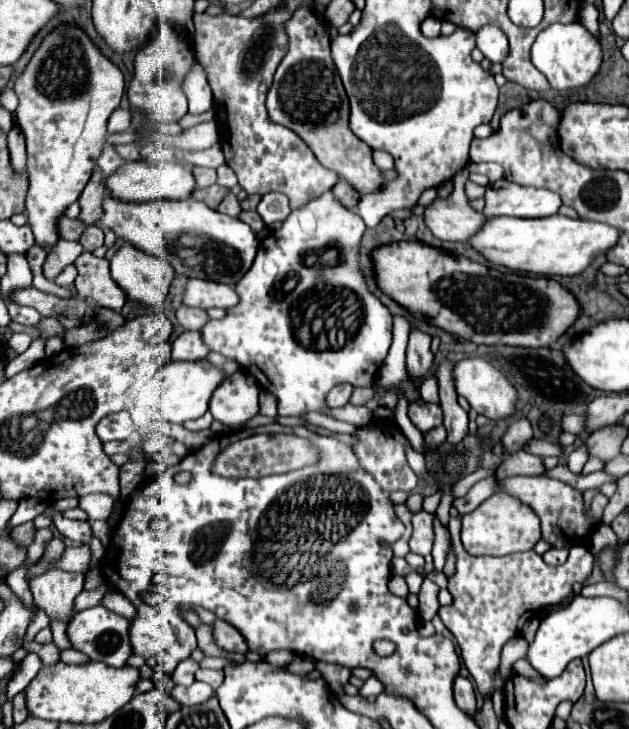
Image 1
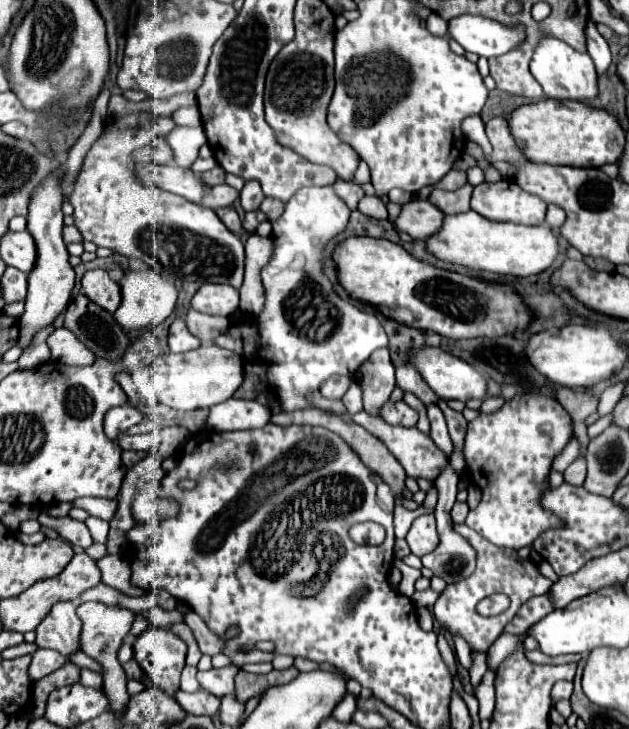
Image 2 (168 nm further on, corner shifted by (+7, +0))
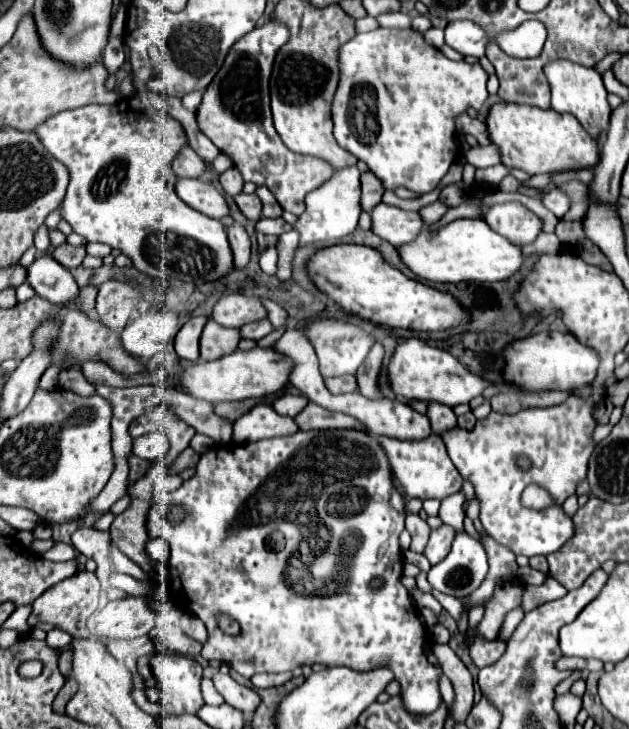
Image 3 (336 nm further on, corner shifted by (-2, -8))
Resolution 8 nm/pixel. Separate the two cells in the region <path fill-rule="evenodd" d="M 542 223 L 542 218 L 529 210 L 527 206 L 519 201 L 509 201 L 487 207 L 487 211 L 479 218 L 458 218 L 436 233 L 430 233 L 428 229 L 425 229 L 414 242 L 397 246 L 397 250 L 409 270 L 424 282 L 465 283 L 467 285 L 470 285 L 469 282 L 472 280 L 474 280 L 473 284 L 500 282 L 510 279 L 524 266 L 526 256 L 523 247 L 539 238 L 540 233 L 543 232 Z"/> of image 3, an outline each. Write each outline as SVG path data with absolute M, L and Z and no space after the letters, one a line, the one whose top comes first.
M519 201L487 207L482 217L494 232L523 247L532 244L543 232L542 218Z
M483 217L458 218L436 233L425 229L414 242L397 246L402 261L424 282L494 283L510 279L525 263L523 246L510 242L494 232Z

